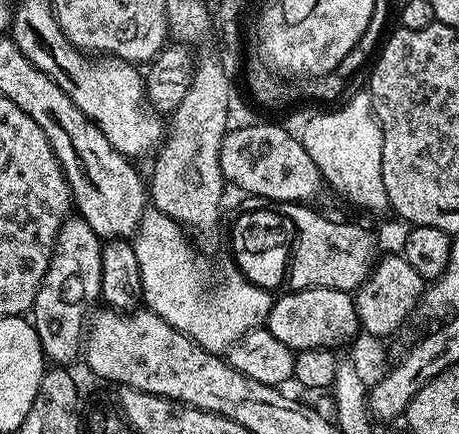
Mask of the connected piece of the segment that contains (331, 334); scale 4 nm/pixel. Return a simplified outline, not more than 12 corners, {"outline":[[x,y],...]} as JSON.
{"outline":[[287,291],[264,324],[292,350],[359,331],[351,293]]}

